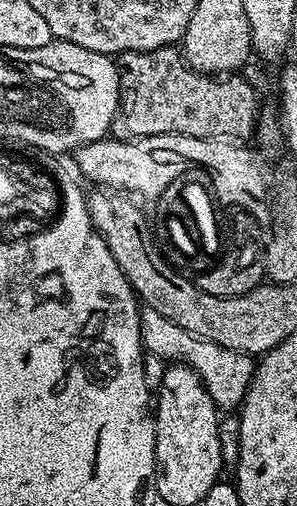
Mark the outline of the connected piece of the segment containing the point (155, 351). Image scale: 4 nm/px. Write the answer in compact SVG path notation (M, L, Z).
M150 307L141 311L141 345L148 354L157 355L166 361L176 361L188 367L194 375L198 375L218 409L237 409L244 403L255 370L254 360L250 356L223 349L219 345L200 339L198 335L187 333L187 329L179 329L175 321L167 321L163 313L155 313L155 309Z

